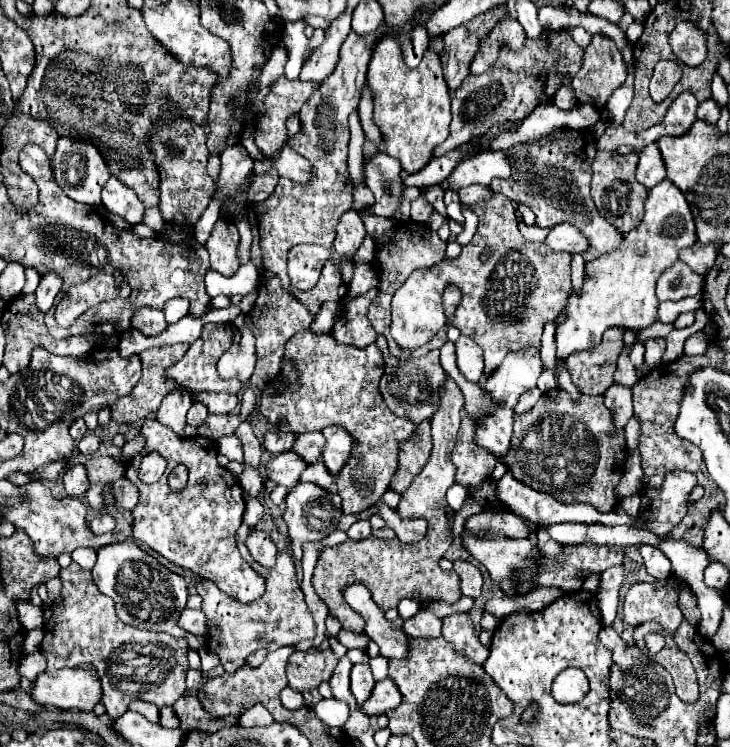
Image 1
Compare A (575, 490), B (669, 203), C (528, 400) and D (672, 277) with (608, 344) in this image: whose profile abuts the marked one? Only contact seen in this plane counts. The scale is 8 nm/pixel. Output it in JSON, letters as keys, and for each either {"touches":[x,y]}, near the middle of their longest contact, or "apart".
{"A":{"touches":[590,394]},"B":{"touches":[598,343]},"C":"apart","D":"apart"}

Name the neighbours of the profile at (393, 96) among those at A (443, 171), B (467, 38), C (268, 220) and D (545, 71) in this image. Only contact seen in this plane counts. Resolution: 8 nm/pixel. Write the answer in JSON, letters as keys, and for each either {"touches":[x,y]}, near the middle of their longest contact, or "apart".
{"A":{"touches":[420,169]},"B":{"touches":[443,74]},"C":{"touches":[372,51]},"D":{"touches":[448,127]}}

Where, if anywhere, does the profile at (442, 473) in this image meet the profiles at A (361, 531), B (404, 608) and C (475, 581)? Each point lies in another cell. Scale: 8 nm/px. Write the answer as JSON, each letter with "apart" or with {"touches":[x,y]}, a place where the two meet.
{"A":{"touches":[359,539]},"B":{"touches":[409,599]},"C":{"touches":[460,580]}}

